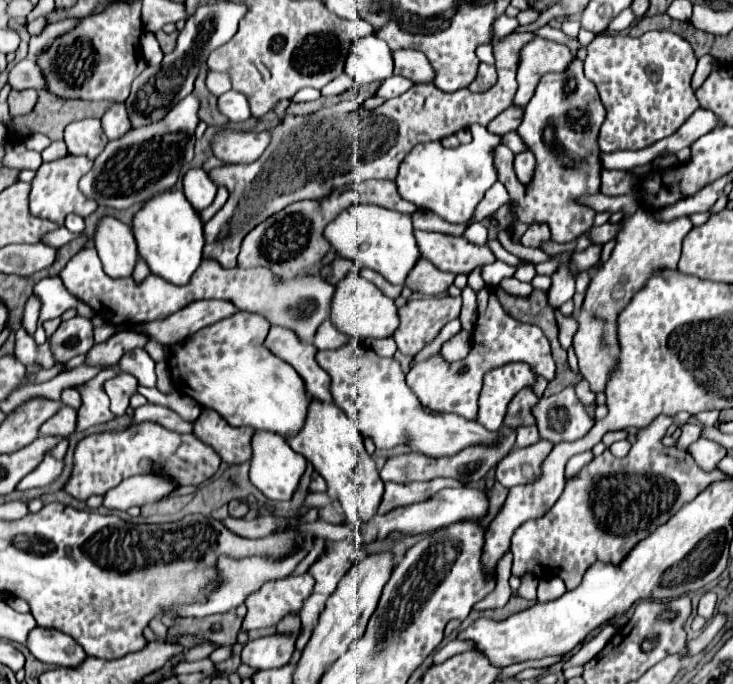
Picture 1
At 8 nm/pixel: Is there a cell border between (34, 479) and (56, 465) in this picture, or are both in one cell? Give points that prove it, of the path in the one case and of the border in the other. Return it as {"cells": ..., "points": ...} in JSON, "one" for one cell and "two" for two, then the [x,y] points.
{"cells":"one","points":[[45,473]]}

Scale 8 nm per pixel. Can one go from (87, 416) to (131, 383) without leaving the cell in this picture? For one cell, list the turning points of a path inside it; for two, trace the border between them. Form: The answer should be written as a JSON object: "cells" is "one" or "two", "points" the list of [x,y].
{"cells":"two","points":[[116,417],[112,414],[112,412],[110,412],[109,396],[106,394],[104,384],[108,380],[115,378],[119,374],[119,371]]}

